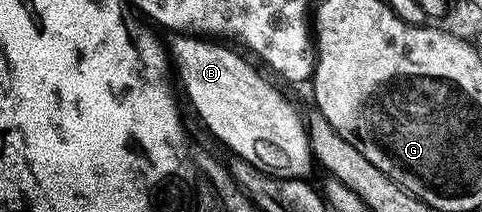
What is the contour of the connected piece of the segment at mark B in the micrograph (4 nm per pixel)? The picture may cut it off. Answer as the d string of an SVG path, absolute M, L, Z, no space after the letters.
M182 33L171 39L174 40L168 43L168 55L176 72L177 82L180 87L182 82L182 87L186 90L195 113L202 118L203 125L228 150L235 151L244 162L251 163L258 171L263 171L263 176L305 180L310 171L310 163L312 167L307 124L298 116L297 109L249 63L251 60L245 54L237 55L233 46L223 45L206 37L193 37Z

